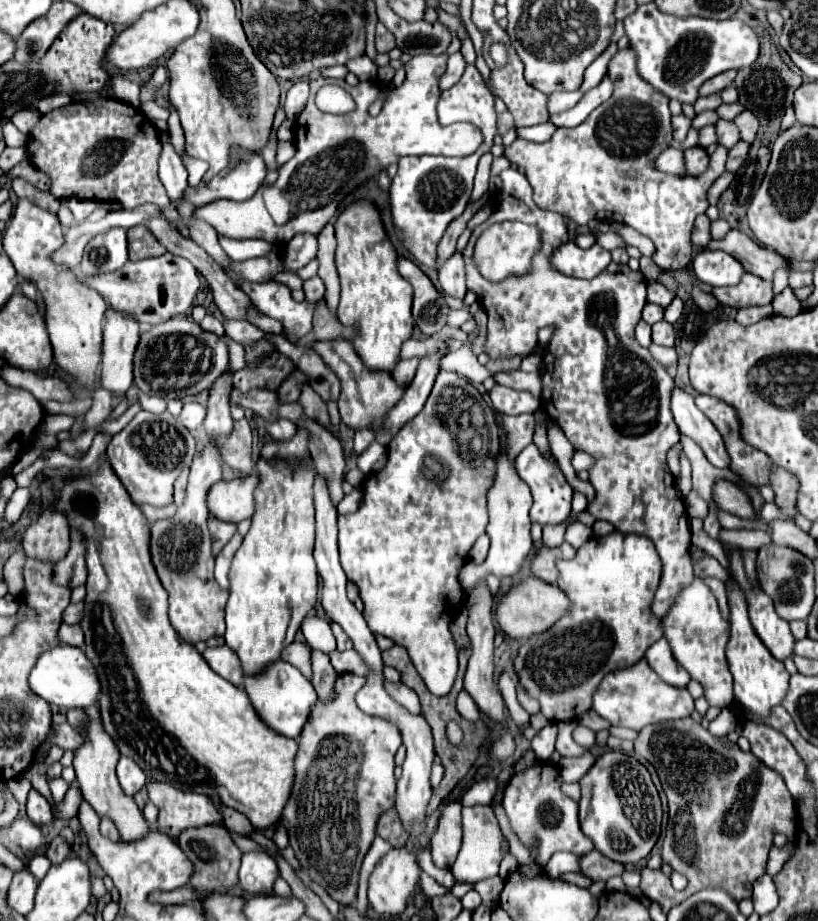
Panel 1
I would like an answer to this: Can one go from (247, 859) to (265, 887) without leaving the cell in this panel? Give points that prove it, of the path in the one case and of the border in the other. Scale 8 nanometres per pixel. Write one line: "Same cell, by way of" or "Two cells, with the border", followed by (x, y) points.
Same cell, by way of (257, 865)

